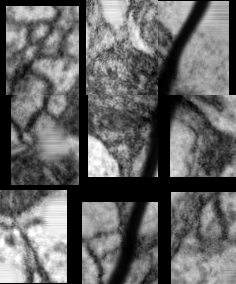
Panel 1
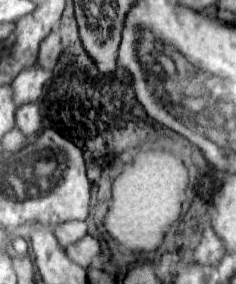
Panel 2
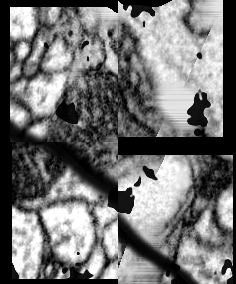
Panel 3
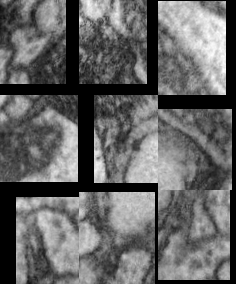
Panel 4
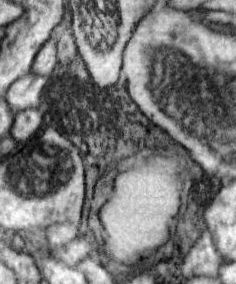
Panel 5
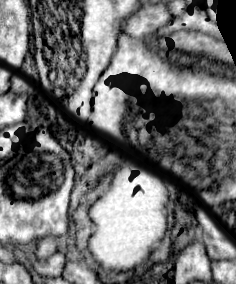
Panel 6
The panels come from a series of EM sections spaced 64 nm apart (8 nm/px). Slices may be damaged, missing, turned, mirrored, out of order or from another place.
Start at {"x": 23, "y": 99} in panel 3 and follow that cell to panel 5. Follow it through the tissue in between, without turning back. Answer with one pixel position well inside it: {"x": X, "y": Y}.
{"x": 25, "y": 94}

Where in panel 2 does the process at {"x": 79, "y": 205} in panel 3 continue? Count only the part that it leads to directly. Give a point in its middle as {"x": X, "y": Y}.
{"x": 58, "y": 271}

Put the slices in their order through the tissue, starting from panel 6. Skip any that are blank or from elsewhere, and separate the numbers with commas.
6, 5, 2, 4, 1, 3

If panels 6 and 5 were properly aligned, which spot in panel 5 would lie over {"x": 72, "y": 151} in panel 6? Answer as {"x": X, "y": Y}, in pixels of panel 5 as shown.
{"x": 81, "y": 147}

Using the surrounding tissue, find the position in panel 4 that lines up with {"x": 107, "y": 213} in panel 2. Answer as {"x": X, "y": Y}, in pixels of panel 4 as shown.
{"x": 101, "y": 201}

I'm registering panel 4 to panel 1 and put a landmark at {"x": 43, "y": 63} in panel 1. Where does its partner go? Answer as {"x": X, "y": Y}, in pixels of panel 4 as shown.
{"x": 18, "y": 24}

